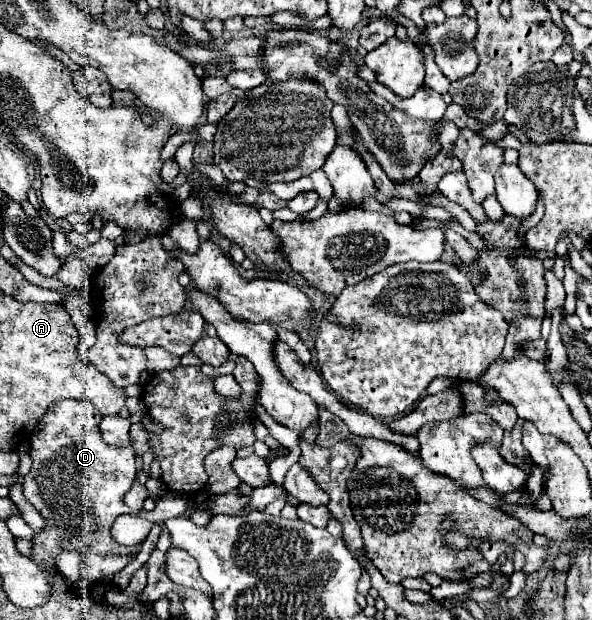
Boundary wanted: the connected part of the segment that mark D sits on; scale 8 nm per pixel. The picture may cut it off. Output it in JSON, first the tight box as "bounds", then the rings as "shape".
{"bounds":[23,399,135,571],"shape":[[[61,399],[55,401],[45,417],[39,421],[33,437],[31,437],[31,473],[23,477],[23,495],[25,499],[47,519],[45,531],[37,533],[33,539],[33,561],[51,571],[55,565],[55,555],[61,551],[77,551],[77,553],[125,553],[127,549],[111,539],[109,531],[113,519],[121,513],[129,513],[123,505],[123,495],[131,489],[135,481],[135,451],[131,447],[113,447],[103,443],[99,435],[101,413],[97,413],[95,405],[81,399]]]}

